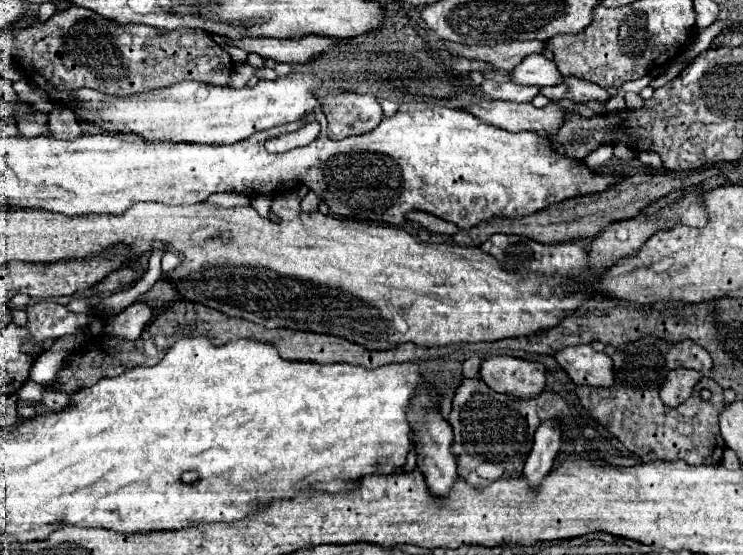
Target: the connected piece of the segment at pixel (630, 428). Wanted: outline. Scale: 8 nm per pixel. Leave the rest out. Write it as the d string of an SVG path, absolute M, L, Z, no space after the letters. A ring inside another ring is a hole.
M636 340L624 350L612 348L608 356L614 360L616 384L612 388L588 388L578 386L576 394L580 406L610 434L614 434L628 452L640 456L644 462L652 460L684 460L686 464L720 464L724 452L724 440L718 428L718 416L722 408L714 408L710 400L702 400L700 392L710 390L712 360L704 348L692 340L680 344L664 344L664 340ZM674 368L692 368L702 374L702 380L694 386L692 396L678 408L662 404L658 390L666 376Z

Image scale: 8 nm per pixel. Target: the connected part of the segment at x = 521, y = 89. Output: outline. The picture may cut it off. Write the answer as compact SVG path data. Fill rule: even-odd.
M486 80L482 84L482 92L496 100L510 100L510 102L532 102L532 98L540 92L536 86L522 86L516 82L494 82Z

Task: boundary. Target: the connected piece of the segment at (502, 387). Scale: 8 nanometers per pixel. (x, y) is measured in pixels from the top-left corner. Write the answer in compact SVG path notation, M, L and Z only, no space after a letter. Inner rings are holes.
M512 356L488 358L482 362L480 378L496 392L514 398L534 398L546 386L544 366Z

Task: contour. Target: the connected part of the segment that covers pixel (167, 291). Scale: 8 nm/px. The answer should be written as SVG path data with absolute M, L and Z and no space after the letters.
M158 280L146 294L138 296L136 302L144 302L150 308L162 308L166 302L170 302L174 298L176 298L176 290L172 288L172 284L166 280Z

